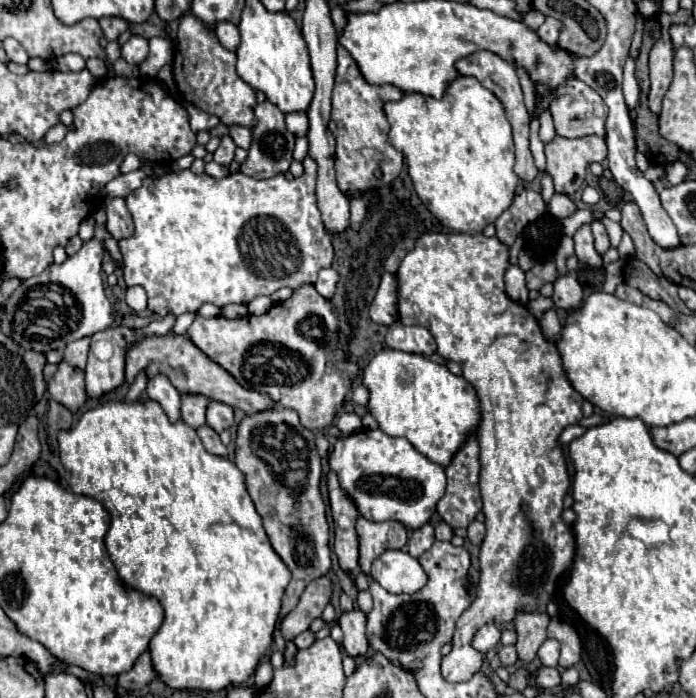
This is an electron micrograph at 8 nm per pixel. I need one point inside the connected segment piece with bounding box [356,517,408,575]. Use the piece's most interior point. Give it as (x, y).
(375, 538)

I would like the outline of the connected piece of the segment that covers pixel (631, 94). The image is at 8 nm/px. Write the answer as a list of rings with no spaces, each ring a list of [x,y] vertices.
[[[628,55],[626,67],[624,67],[624,97],[626,97],[626,103],[630,105],[630,117],[632,117],[632,121],[636,117],[634,107],[638,103],[638,95],[640,95],[640,89],[638,89],[638,83],[636,83],[636,77],[634,77],[634,71],[636,71],[636,59]]]

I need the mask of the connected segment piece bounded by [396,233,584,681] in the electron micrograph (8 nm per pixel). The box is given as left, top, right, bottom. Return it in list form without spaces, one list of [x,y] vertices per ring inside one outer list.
[[[426,233],[420,239],[416,239],[416,247],[402,259],[398,271],[396,271],[396,279],[398,279],[398,315],[402,323],[414,323],[414,325],[424,325],[436,339],[438,343],[438,353],[450,361],[460,361],[462,363],[462,375],[464,379],[474,387],[476,397],[480,401],[480,413],[482,419],[476,427],[476,435],[478,435],[478,443],[480,443],[480,493],[482,493],[482,501],[484,501],[484,525],[486,525],[486,537],[484,543],[480,547],[480,583],[476,589],[476,599],[472,601],[470,609],[466,613],[462,613],[462,617],[456,623],[456,633],[452,639],[452,651],[442,659],[442,677],[446,681],[466,681],[470,679],[480,667],[482,667],[482,659],[484,655],[474,649],[472,639],[476,635],[476,631],[484,625],[490,623],[490,617],[506,617],[506,619],[492,619],[494,623],[508,623],[514,617],[514,611],[520,609],[524,605],[524,609],[546,609],[546,603],[550,601],[556,581],[558,577],[566,571],[566,567],[570,565],[572,557],[574,557],[574,535],[570,531],[570,527],[562,521],[562,499],[570,487],[570,479],[568,479],[568,471],[566,471],[566,461],[564,455],[558,447],[558,435],[564,427],[578,423],[582,417],[582,395],[570,385],[566,371],[562,367],[562,357],[556,349],[554,343],[546,341],[542,335],[542,329],[538,325],[538,321],[534,319],[534,315],[524,307],[518,305],[516,301],[510,301],[506,297],[504,291],[504,273],[508,269],[508,249],[496,239],[496,237],[486,237],[482,233],[478,235],[464,235],[464,233]]]

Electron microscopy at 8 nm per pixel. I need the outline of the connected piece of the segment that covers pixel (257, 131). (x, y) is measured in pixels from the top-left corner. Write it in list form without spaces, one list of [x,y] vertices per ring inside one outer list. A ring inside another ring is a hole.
[[[264,101],[256,107],[256,117],[258,117],[258,125],[252,129],[252,145],[248,149],[248,159],[242,163],[240,171],[250,177],[258,177],[258,179],[286,173],[292,163],[294,135],[286,129],[284,113],[276,105],[272,105],[270,101]]]

